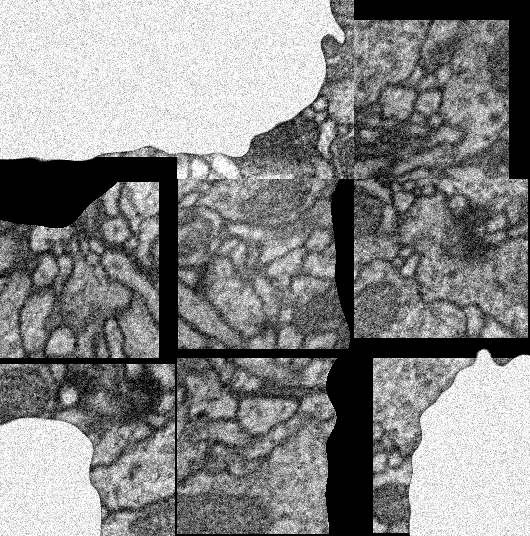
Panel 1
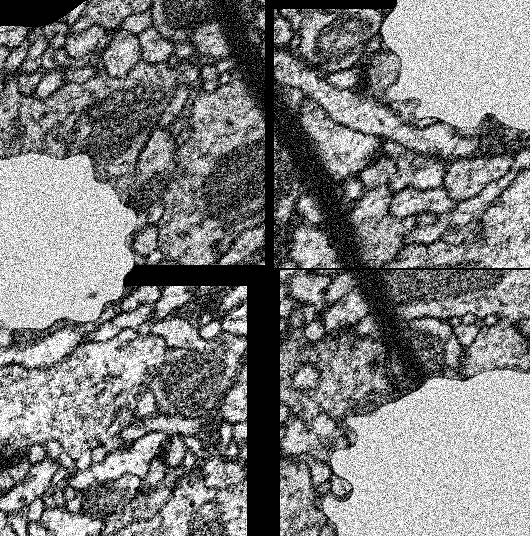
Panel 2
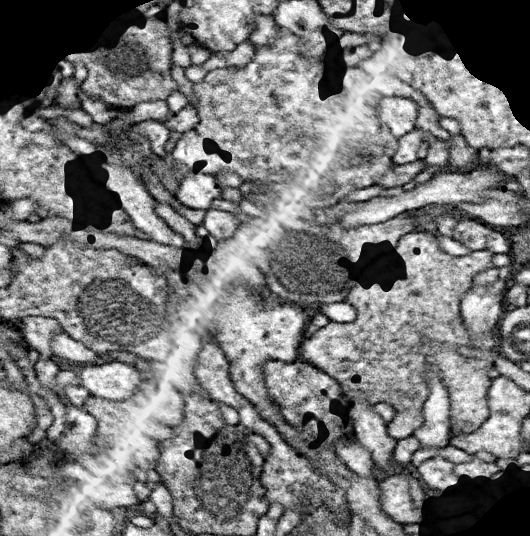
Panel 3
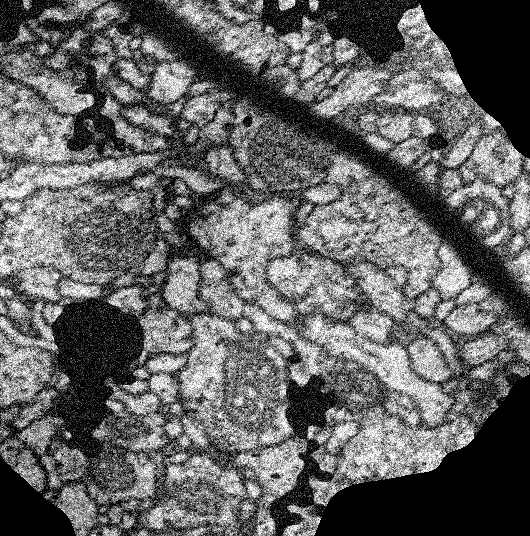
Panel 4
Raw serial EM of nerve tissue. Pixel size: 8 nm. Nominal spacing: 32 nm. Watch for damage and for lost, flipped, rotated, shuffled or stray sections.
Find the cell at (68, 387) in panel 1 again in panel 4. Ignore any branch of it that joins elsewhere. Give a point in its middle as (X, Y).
(320, 195)

